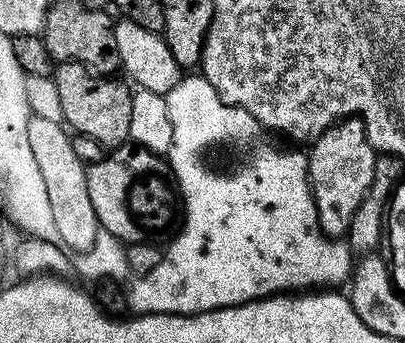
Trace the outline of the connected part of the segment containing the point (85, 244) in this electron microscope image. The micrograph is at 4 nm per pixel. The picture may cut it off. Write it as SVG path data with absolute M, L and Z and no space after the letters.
M33 114L27 123L29 148L40 169L40 176L44 177L44 186L48 189L48 205L52 208L52 221L56 221L58 238L71 252L89 251L100 228L96 209L92 209L92 201L88 197L87 164L76 157L72 150L71 132L62 123Z

